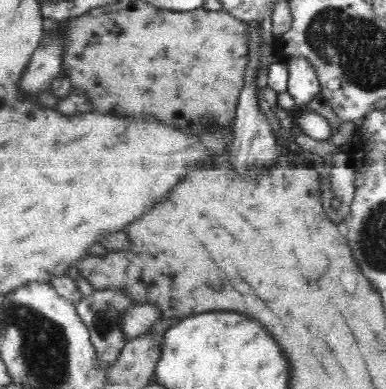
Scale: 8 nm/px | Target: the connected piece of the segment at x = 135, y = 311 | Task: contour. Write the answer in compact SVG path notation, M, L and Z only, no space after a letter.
M151 303L132 305L121 315L121 330L127 341L130 341L148 333L159 320L159 309Z

